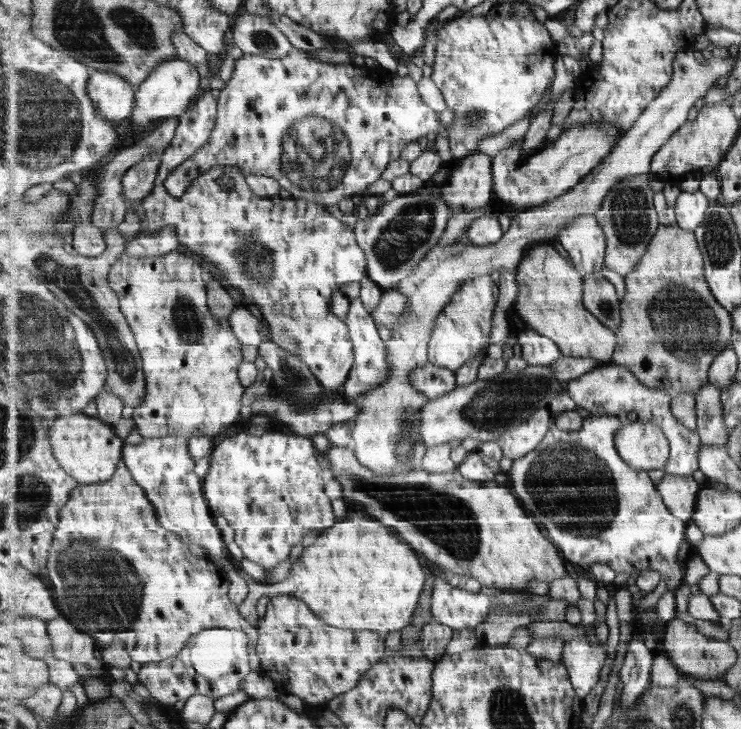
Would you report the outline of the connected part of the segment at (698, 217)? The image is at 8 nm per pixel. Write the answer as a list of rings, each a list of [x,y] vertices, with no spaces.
[[[700,190],[697,192],[682,191],[678,196],[675,208],[677,225],[685,230],[697,230],[703,224],[711,202]]]

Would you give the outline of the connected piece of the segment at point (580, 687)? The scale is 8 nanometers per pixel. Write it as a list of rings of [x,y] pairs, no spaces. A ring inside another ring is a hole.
[[[586,631],[586,641],[577,637],[564,640],[561,660],[569,671],[569,680],[574,684],[575,692],[580,701],[584,700],[599,684],[601,670],[605,666],[607,652],[601,647],[589,645]]]

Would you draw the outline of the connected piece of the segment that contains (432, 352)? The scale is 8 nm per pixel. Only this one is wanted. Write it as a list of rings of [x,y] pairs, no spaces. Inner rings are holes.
[[[489,274],[463,281],[437,318],[429,347],[429,361],[456,371],[477,357],[477,353],[489,345],[499,297],[500,285],[495,284]]]

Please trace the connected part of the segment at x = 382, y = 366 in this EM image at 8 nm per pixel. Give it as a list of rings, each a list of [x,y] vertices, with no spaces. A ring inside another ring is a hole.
[[[360,297],[351,300],[350,312],[347,318],[347,326],[350,328],[351,339],[355,345],[355,362],[351,372],[349,372],[349,379],[344,384],[344,394],[348,401],[357,401],[363,394],[379,388],[381,384],[387,382],[389,374],[391,374],[391,361],[389,361],[389,350],[387,344],[381,338],[379,327],[364,307],[363,300]]]

